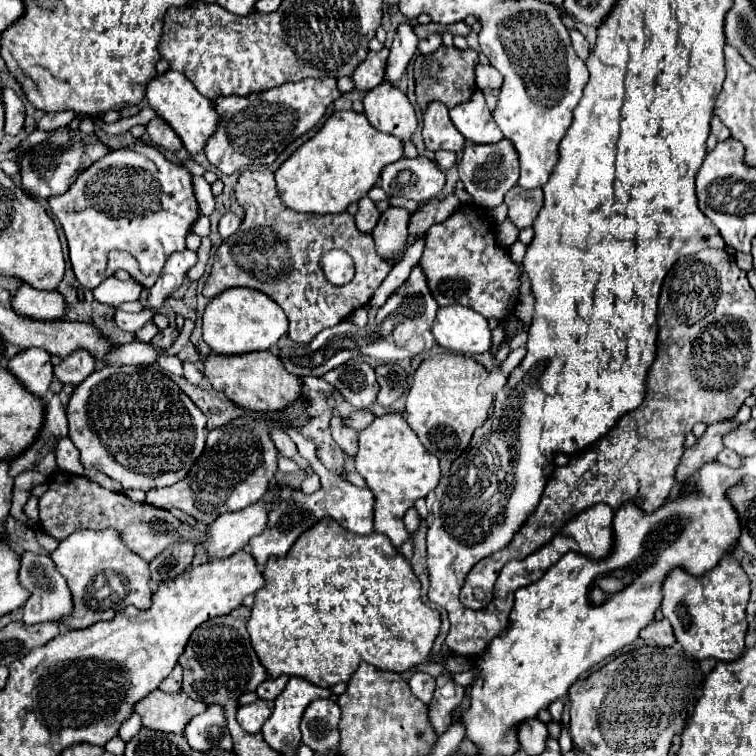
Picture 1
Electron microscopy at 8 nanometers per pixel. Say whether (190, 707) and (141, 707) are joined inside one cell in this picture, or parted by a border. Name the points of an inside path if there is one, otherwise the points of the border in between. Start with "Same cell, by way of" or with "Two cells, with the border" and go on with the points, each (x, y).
Same cell, by way of (147, 705)

